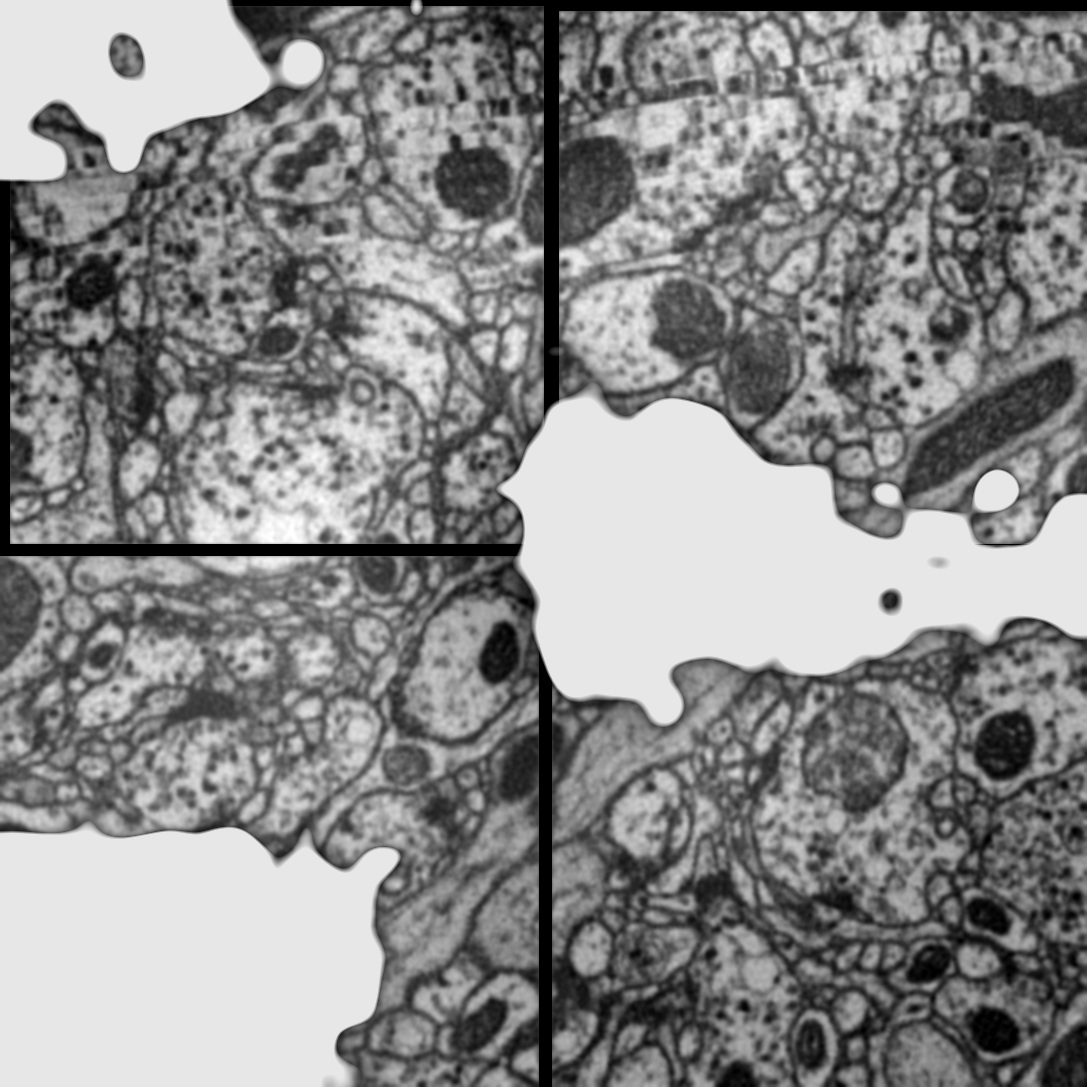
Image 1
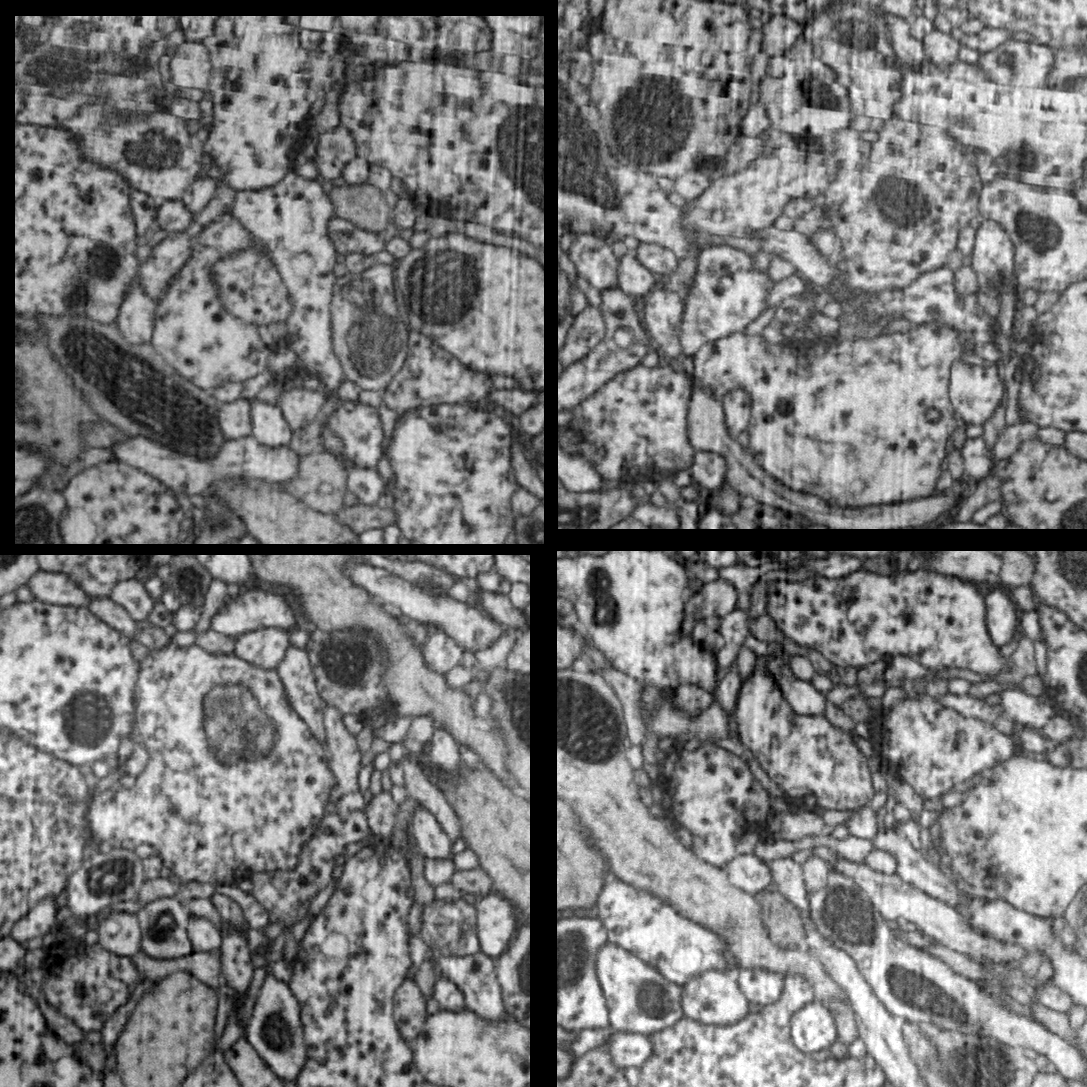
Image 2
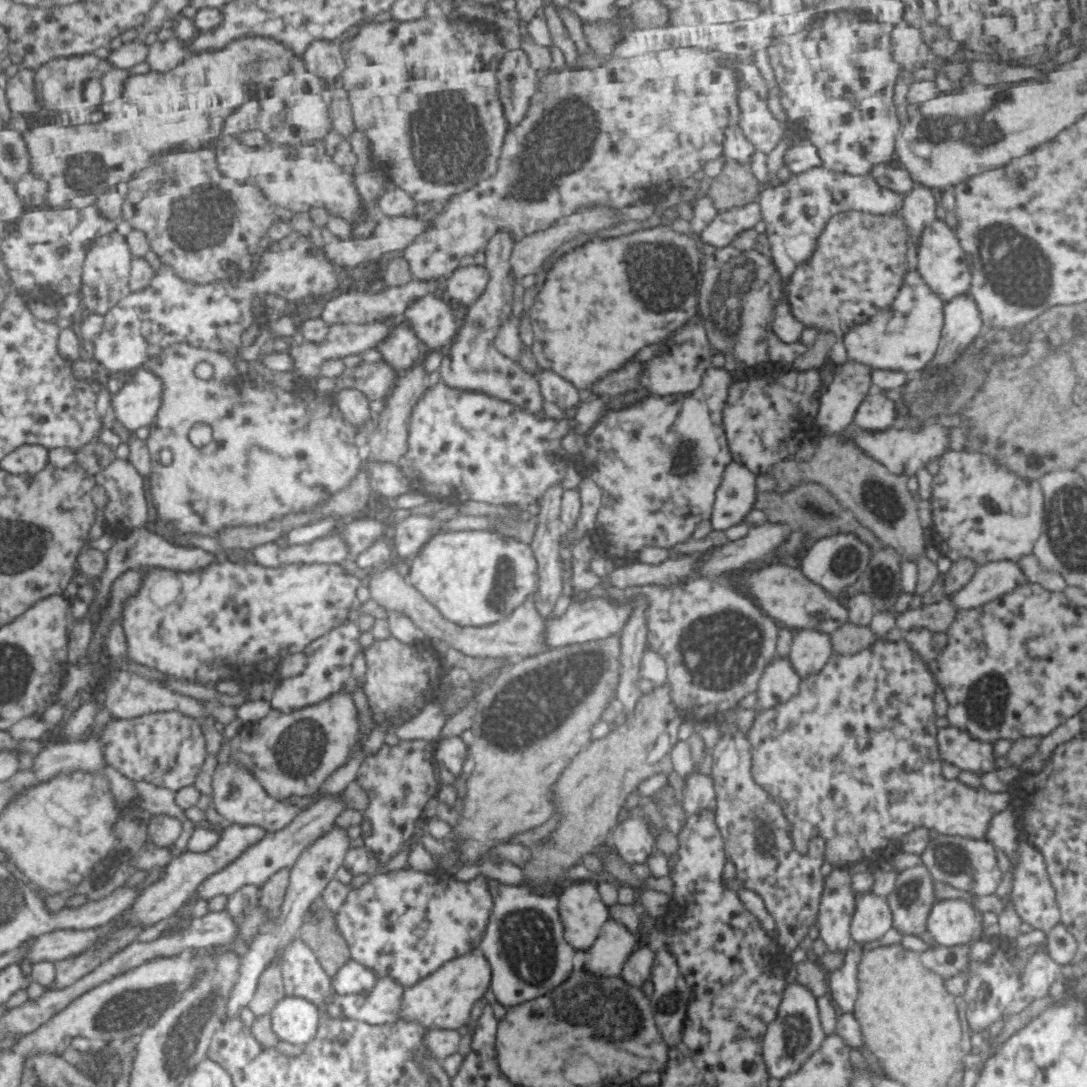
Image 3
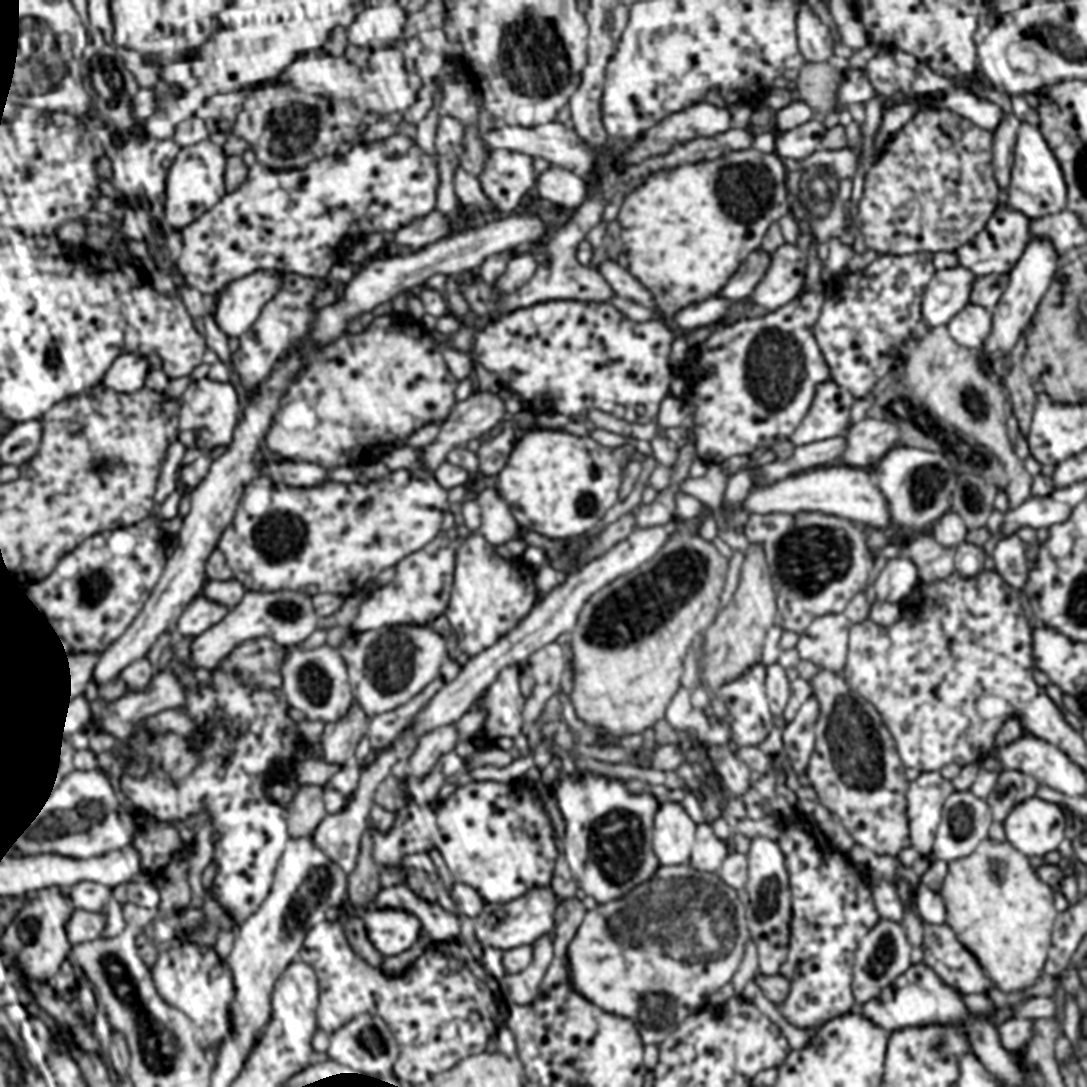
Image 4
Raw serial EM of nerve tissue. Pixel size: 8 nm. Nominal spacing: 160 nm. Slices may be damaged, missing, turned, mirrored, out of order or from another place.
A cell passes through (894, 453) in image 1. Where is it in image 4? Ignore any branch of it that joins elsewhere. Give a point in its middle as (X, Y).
(970, 328)

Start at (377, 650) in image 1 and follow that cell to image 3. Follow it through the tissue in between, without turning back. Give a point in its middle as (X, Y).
(521, 635)

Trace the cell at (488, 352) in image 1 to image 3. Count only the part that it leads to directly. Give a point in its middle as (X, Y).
(466, 284)

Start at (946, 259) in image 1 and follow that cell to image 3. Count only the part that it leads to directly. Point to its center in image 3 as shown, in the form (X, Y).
(942, 263)

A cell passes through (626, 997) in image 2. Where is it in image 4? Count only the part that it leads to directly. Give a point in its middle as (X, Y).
(518, 924)

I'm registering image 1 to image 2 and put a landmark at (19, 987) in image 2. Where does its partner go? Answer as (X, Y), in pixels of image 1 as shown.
(1073, 1017)

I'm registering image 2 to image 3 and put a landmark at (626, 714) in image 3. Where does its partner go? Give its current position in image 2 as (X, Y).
(446, 725)

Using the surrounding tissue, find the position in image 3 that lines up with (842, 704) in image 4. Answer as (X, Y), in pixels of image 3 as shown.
(752, 794)

